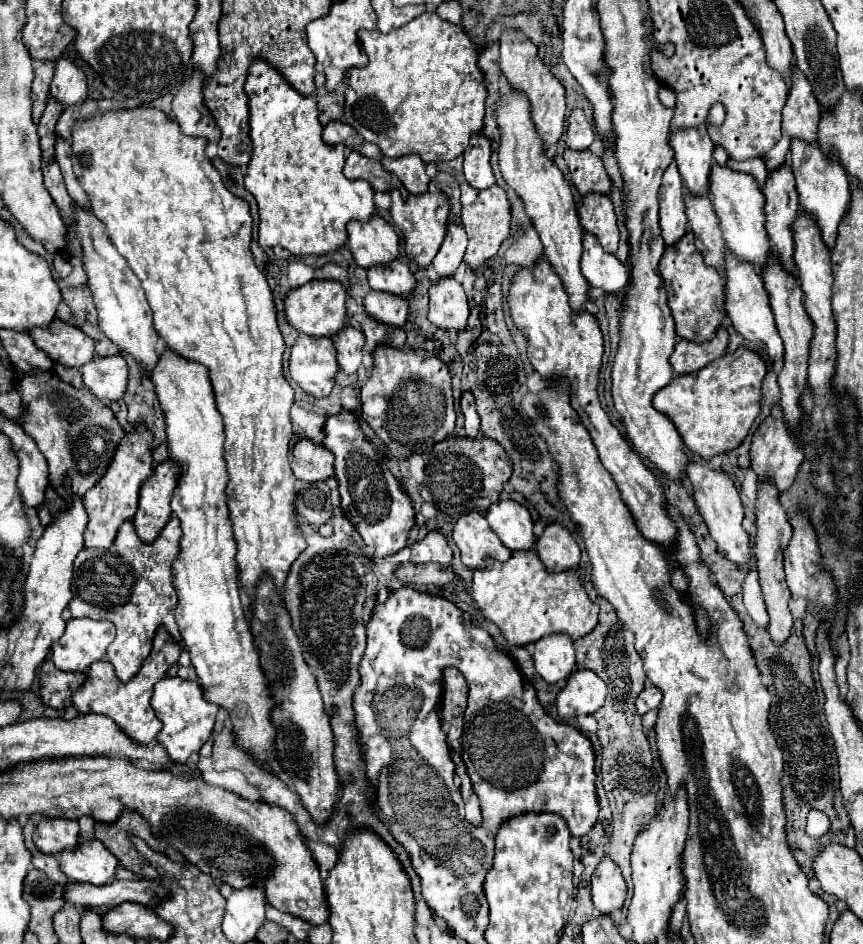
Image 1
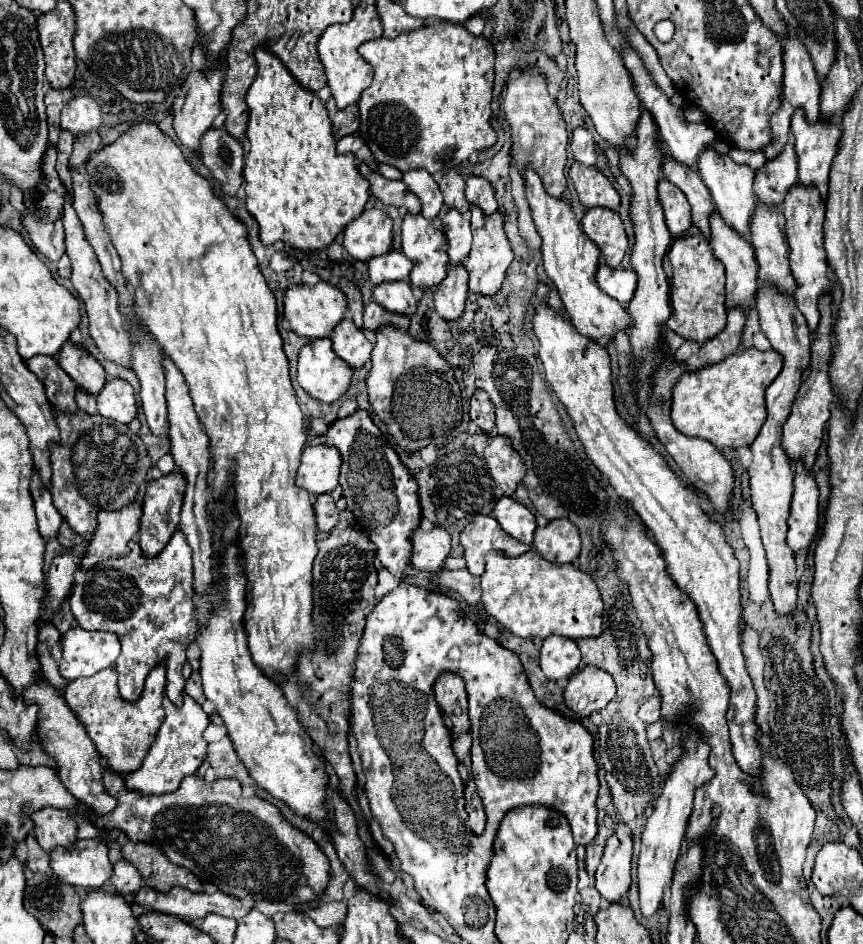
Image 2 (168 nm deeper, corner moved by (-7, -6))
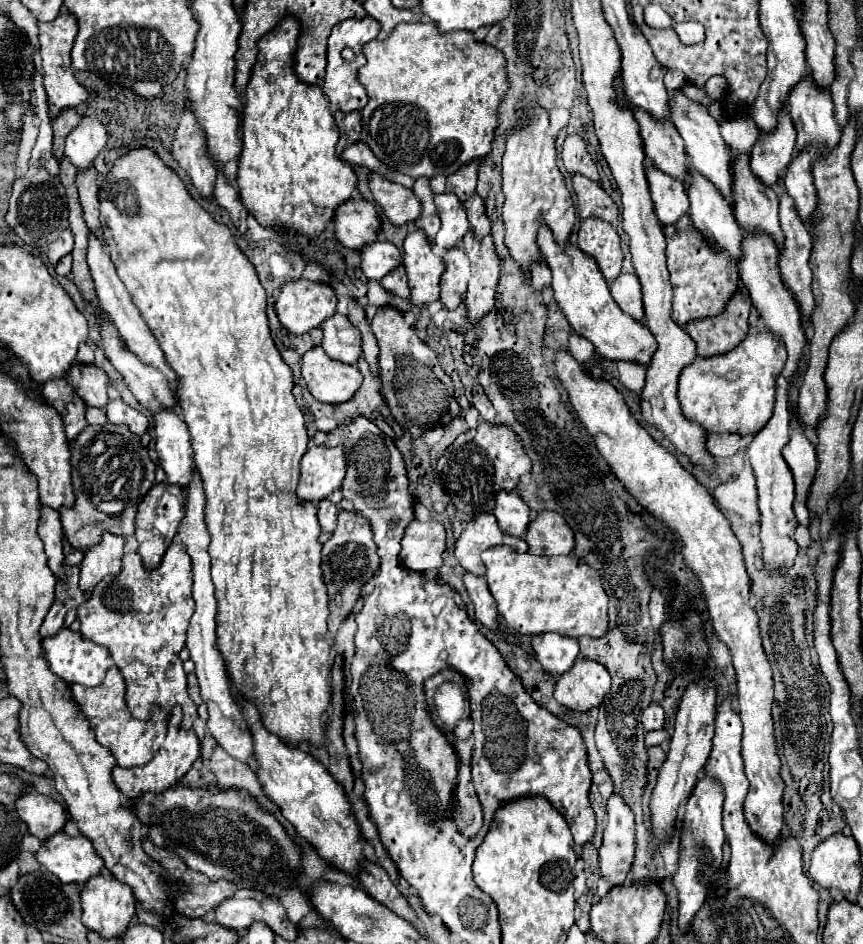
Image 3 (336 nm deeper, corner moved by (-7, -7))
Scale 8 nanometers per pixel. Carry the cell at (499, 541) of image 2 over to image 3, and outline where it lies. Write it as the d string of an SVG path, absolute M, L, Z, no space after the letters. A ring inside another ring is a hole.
M483 512L475 516L459 536L455 544L455 558L467 572L483 576L485 564L481 562L481 552L499 544L507 544L517 552L527 552L527 542L523 538L513 538L503 534L501 528L497 526L495 516Z

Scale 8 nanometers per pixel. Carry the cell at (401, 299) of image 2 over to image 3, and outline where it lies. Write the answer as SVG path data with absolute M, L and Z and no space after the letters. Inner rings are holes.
M403 264L399 268L395 268L395 272L389 272L383 280L381 280L383 288L391 294L397 294L401 298L409 298L409 286L407 286L407 276L405 276L405 268Z

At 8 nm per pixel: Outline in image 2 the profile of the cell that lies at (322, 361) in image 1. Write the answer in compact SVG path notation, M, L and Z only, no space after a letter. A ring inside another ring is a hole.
M315 339L299 351L297 383L317 401L333 403L345 395L353 369L335 355L331 339Z

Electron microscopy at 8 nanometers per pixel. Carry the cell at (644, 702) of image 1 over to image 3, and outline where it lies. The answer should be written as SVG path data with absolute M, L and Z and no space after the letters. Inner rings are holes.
M651 704L641 714L641 724L645 730L661 730L663 722L665 722L665 714L663 714L663 708L659 704Z

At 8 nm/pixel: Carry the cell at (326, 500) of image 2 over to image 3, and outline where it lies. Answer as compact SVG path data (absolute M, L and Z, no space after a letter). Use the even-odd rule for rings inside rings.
M327 498L319 502L319 512L317 512L319 524L323 532L333 532L335 524L337 524L337 508L335 504L331 504Z

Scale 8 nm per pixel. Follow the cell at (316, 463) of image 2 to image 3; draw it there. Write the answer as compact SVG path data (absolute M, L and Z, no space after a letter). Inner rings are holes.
M311 446L301 460L297 496L307 502L327 498L331 492L341 488L345 470L347 462L343 446Z

